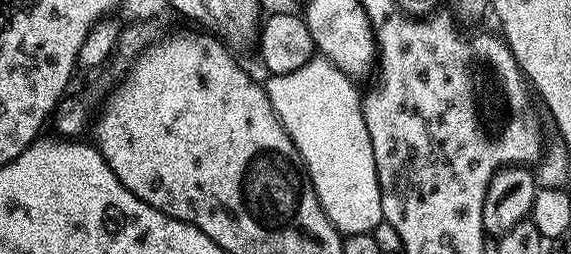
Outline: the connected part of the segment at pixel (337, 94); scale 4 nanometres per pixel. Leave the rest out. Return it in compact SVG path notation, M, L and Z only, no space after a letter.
M313 58L302 70L285 76L269 75L267 79L266 91L276 116L283 122L294 146L302 154L308 177L330 222L336 225L341 234L372 232L383 221L384 211L374 166L374 150L364 121L362 98L356 94L353 81L324 58Z

